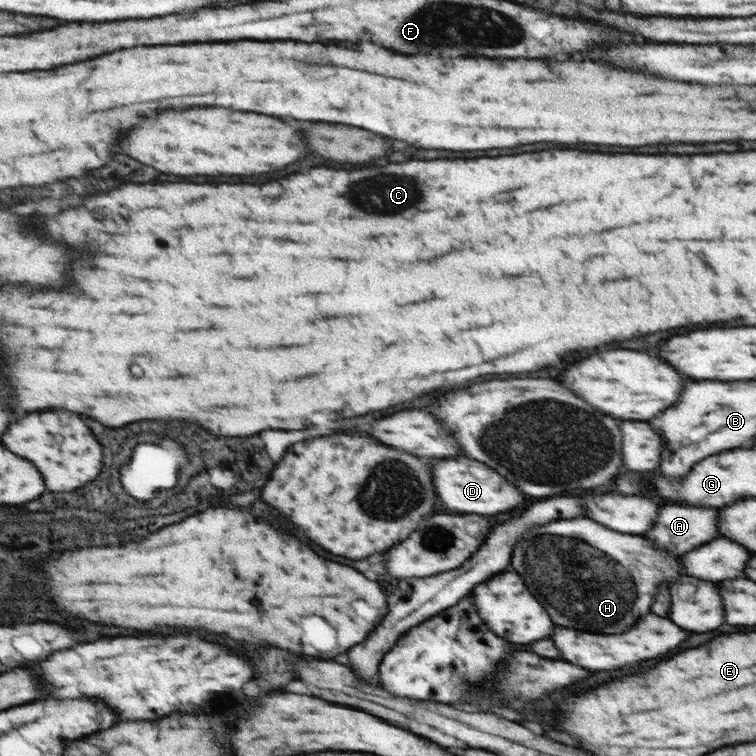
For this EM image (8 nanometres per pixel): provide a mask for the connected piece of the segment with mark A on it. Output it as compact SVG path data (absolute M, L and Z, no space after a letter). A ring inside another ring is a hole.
M663 506L657 512L657 522L645 538L653 540L659 548L665 548L673 554L685 554L703 542L709 542L717 536L717 520L719 512L715 508L697 508L697 506Z

